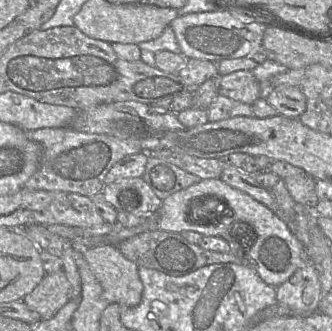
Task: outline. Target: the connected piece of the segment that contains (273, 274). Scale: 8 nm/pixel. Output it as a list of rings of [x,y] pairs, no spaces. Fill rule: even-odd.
[[[220,178],[201,179],[162,200],[156,213],[156,228],[178,233],[193,231],[203,236],[226,240],[231,247],[231,253],[243,263],[245,256],[246,264],[251,266],[266,284],[273,287],[287,281],[303,266],[304,246],[285,222],[268,207]],[[221,199],[224,199],[225,203],[220,201]],[[220,204],[229,209],[227,215],[221,216],[224,215],[224,208],[220,207]],[[247,227],[252,229],[253,240]]]

